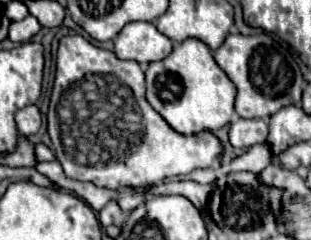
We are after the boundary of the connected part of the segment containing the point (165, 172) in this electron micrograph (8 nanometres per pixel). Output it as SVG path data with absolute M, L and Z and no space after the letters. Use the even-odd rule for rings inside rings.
M66 35L60 39L56 53L56 79L48 109L48 133L66 177L90 181L96 187L106 189L124 189L124 185L142 189L144 185L160 183L166 177L188 175L194 169L210 167L212 161L222 155L222 145L214 133L176 133L160 113L148 105L144 97L144 73L136 61L122 61L112 51L94 47L82 35Z

